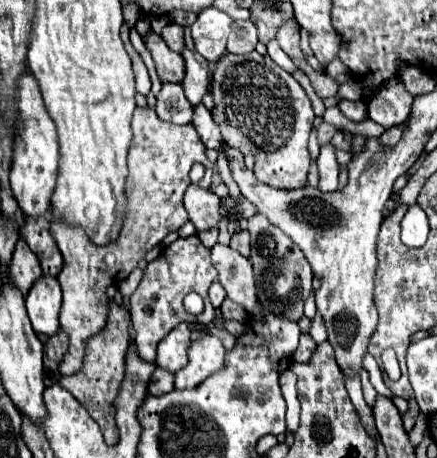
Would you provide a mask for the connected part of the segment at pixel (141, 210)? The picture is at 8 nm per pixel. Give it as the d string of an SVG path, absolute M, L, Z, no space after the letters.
M137 107L131 129L133 143L127 155L127 213L117 241L99 247L91 243L85 231L77 225L63 225L63 221L55 221L55 215L49 209L51 235L63 253L63 269L57 275L63 291L59 321L61 329L69 335L69 349L59 363L61 375L73 375L81 369L87 337L97 335L105 327L109 313L109 299L105 289L111 283L127 279L127 275L139 265L151 247L159 245L167 233L177 231L189 219L187 211L183 209L183 193L191 185L189 171L195 163L205 167L201 187L211 189L211 175L215 165L205 157L205 145L199 141L199 135L191 125L163 123L151 107Z

